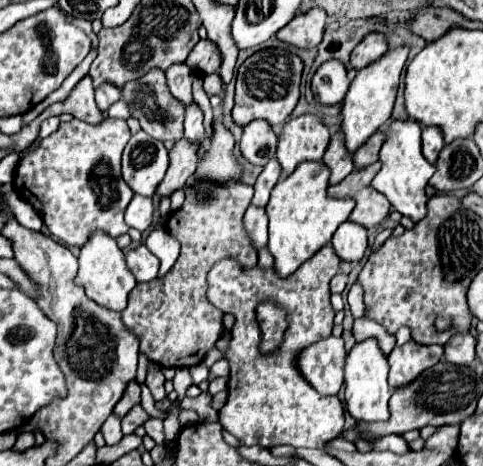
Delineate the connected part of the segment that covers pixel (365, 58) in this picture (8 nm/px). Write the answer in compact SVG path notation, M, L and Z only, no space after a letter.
M371 33L353 49L351 65L355 71L359 71L369 63L375 63L377 59L381 59L385 51L387 51L387 39L381 33Z

